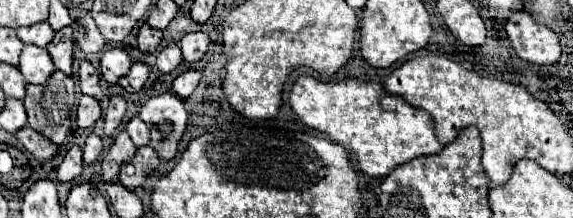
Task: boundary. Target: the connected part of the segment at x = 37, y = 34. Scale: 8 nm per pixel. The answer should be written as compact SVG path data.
M40 22L40 24L28 26L28 28L20 28L16 32L24 44L34 44L40 48L46 48L48 42L52 42L52 38L54 38L54 30L50 28L48 22Z

